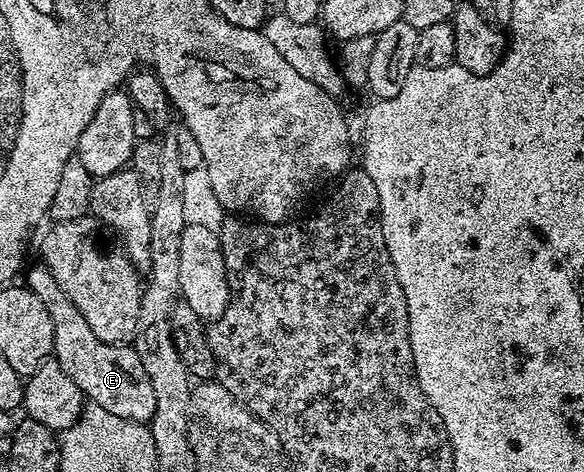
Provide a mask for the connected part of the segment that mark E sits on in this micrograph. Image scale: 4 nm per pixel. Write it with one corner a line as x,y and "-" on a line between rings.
43,265
29,266
26,286
32,290
34,297
46,305
46,313
50,313
50,321
54,325
54,341
52,342
52,355
78,385
78,389
91,402
102,405
106,413
114,413
114,417
122,417
126,421
151,424
154,417
154,385
150,385
150,377
146,369
142,369
142,361
138,357
135,346
122,343
107,343
94,337
94,329
86,325
86,317
74,309
74,301
62,293
58,281
50,273
50,269

